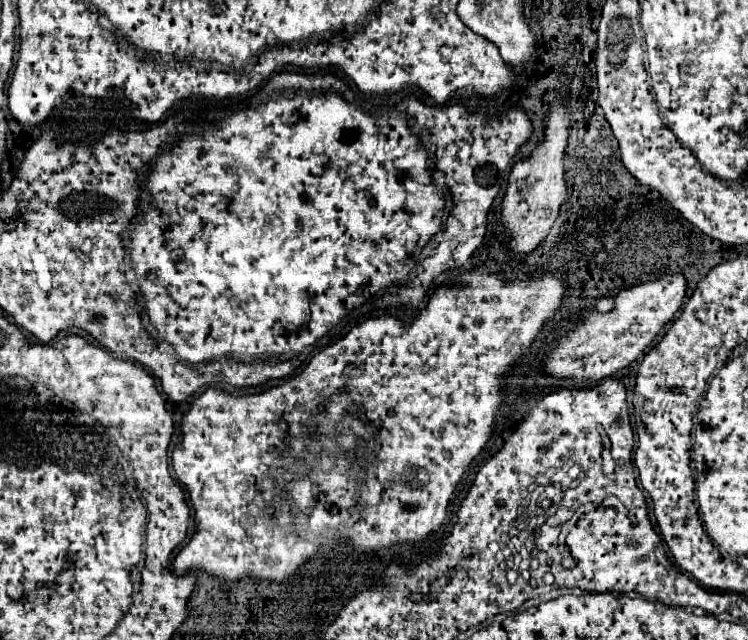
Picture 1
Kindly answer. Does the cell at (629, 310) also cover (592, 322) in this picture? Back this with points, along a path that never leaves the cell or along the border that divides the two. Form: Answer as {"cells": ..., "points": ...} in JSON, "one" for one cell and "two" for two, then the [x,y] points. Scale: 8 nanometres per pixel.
{"cells":"one","points":[[611,317]]}

